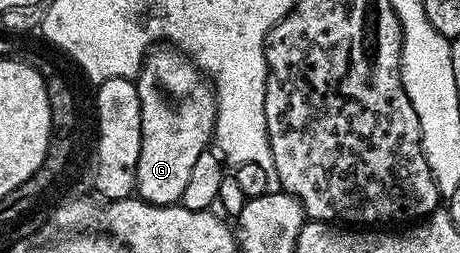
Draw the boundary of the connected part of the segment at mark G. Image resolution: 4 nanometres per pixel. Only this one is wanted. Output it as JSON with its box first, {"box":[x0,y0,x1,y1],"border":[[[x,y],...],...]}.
{"box":[135,46,217,204],"border":[[[157,46],[146,55],[145,61],[141,63],[141,73],[135,78],[137,93],[139,94],[139,110],[141,111],[141,145],[139,146],[139,162],[137,163],[137,186],[136,195],[146,200],[149,204],[176,204],[180,201],[183,190],[187,186],[187,178],[191,174],[195,161],[199,154],[203,154],[210,147],[213,140],[213,127],[217,117],[217,94],[213,90],[212,83],[207,79],[204,72],[185,55],[179,48],[172,46]]]}

